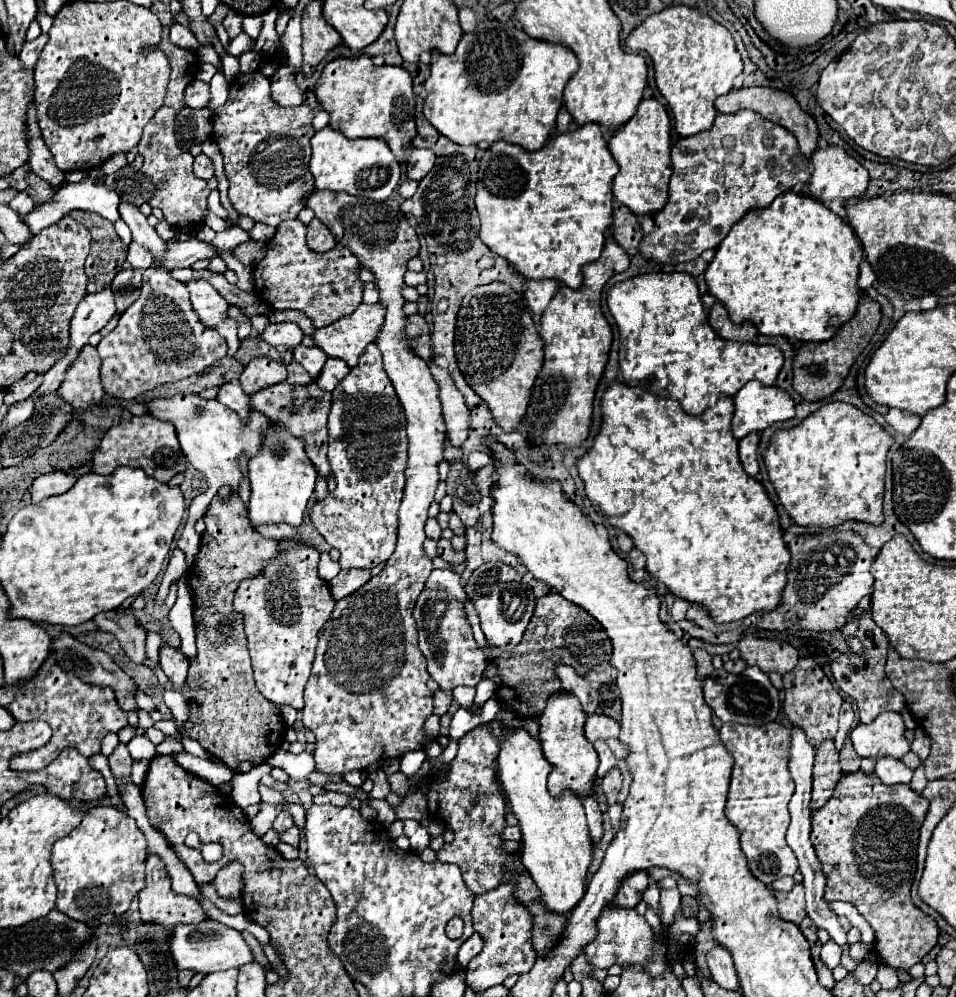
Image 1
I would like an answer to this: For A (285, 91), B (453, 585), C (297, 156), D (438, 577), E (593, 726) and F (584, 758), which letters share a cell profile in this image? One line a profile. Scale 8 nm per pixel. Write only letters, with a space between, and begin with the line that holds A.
A
B D
C
E
F

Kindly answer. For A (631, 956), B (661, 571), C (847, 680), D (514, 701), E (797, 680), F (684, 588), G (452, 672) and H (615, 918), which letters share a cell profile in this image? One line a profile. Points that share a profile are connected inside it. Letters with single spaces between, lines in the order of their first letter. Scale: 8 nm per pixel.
A H
B F
C
D
E
G

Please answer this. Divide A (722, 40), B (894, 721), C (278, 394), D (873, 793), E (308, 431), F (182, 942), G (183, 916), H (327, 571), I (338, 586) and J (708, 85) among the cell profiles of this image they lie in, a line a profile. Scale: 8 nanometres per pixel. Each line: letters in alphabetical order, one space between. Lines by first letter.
A J
B
C E
D
F
G
H
I

